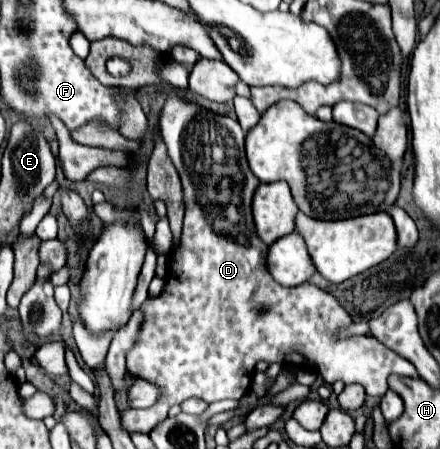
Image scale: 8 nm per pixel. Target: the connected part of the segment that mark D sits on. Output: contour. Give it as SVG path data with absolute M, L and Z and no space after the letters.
M169 94L161 112L161 134L173 160L185 198L185 222L181 234L181 246L169 256L169 278L165 290L159 298L151 298L141 304L143 324L137 338L137 344L127 352L127 368L133 374L139 374L143 380L149 380L161 390L157 404L145 410L125 408L119 412L121 426L133 432L149 432L163 418L173 404L181 404L187 398L199 398L207 404L217 400L239 400L251 384L251 372L259 360L273 364L291 364L291 366L309 366L317 368L327 384L343 380L345 384L363 384L369 396L382 397L389 389L389 374L417 376L417 370L409 360L397 356L375 336L349 336L337 338L337 332L347 328L353 318L337 302L335 296L323 292L321 288L305 282L295 288L283 288L271 280L271 274L265 266L267 244L263 244L255 234L255 224L251 216L251 198L259 180L249 170L245 158L245 132L239 122L213 114L185 98Z

